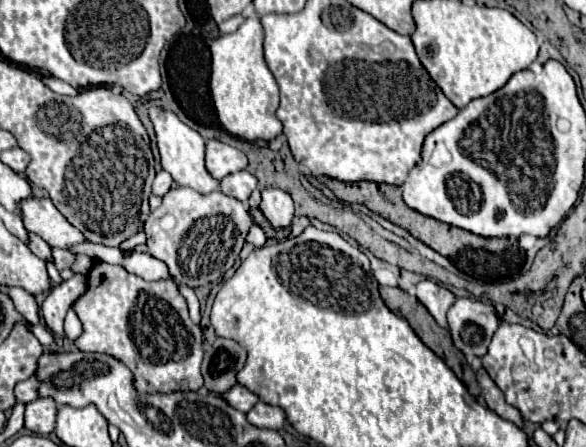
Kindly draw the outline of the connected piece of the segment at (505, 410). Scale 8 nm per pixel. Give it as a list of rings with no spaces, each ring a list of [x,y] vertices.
[[[479,369],[479,371],[477,371],[477,381],[479,381],[481,395],[483,395],[487,407],[489,407],[491,411],[495,411],[499,417],[503,417],[503,419],[515,423],[517,427],[523,427],[523,419],[519,417],[519,411],[517,411],[515,407],[511,407],[511,405],[505,403],[505,397],[503,397],[501,389],[491,381],[491,377],[487,375],[485,369]]]

